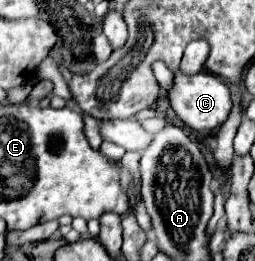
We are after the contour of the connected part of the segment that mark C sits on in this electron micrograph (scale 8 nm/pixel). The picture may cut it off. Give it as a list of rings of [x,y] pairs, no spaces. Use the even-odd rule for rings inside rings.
[[[205,70],[193,74],[193,76],[175,72],[175,86],[169,94],[169,102],[171,102],[171,108],[177,112],[177,116],[193,130],[219,128],[229,118],[229,112],[233,108],[229,86],[221,78],[217,78],[215,74],[209,74]]]

